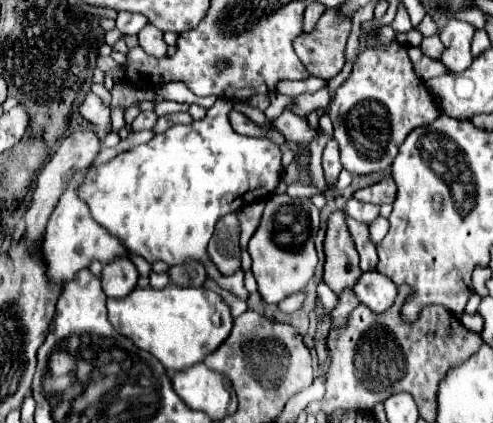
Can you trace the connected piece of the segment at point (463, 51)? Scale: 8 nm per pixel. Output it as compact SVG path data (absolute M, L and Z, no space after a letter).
M457 18L449 20L445 30L439 34L441 42L445 44L445 50L439 62L447 68L449 74L459 74L473 62L473 56L471 56L473 34L475 34L475 28Z

